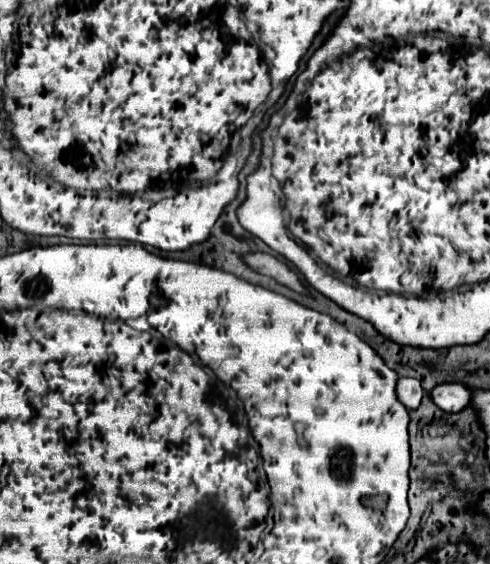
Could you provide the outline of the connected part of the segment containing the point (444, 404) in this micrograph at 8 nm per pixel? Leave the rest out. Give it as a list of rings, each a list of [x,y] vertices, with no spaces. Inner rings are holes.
[[[439,384],[431,392],[433,402],[443,410],[443,412],[461,412],[463,408],[471,406],[473,394],[471,388],[465,384]]]

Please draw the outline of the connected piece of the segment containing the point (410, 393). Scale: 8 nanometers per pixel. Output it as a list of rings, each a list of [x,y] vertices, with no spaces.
[[[401,378],[399,384],[397,384],[397,394],[399,394],[399,400],[401,400],[409,410],[415,410],[415,408],[421,404],[423,388],[421,388],[419,380],[415,380],[415,378]]]

